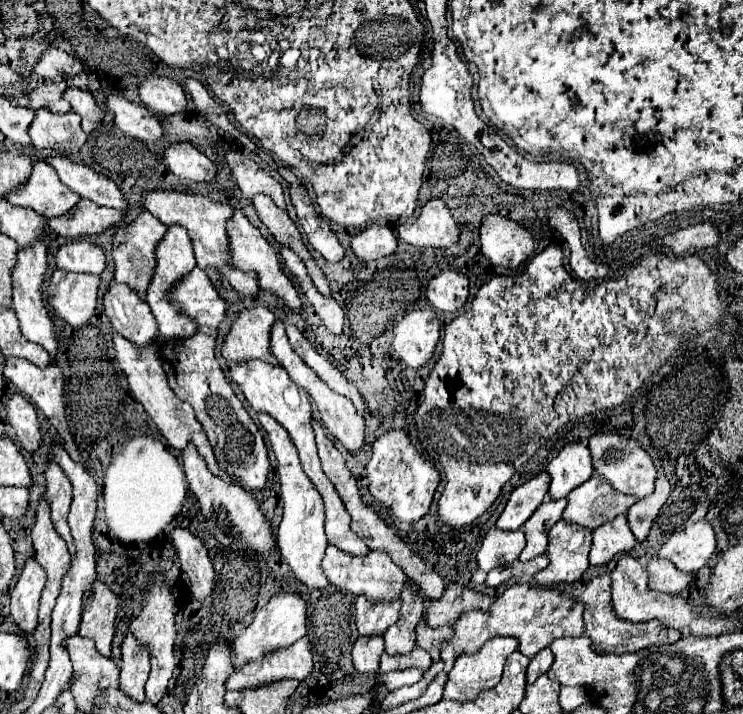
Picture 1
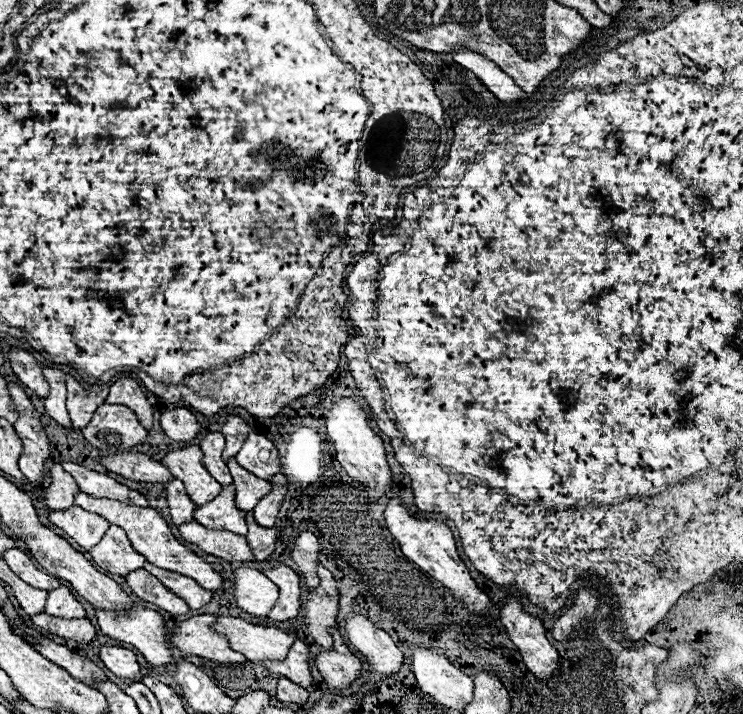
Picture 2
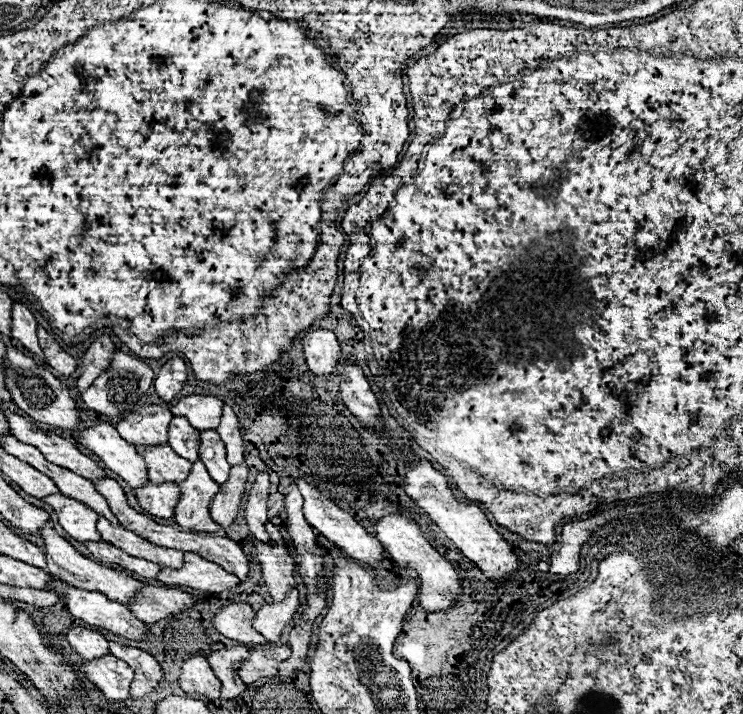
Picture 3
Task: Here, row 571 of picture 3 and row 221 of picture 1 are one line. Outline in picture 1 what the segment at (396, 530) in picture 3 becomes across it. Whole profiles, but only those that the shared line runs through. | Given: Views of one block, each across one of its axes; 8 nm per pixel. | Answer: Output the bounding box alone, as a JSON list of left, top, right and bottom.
[400,200,458,248]

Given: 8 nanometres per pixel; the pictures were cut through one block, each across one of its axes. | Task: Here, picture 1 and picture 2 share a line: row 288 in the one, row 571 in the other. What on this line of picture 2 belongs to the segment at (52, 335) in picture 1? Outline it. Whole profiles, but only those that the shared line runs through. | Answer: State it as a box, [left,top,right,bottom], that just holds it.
[4,548,62,592]

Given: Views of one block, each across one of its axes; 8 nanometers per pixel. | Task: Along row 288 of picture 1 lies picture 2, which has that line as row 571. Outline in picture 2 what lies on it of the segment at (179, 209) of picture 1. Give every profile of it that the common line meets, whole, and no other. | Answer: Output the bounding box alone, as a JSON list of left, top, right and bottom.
[234,568,280,616]

